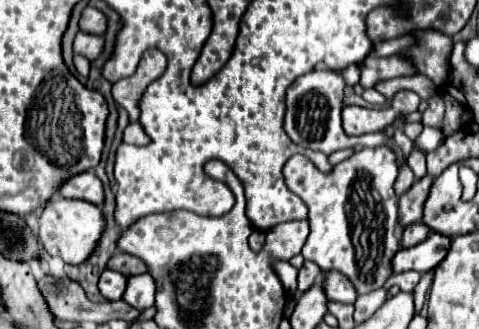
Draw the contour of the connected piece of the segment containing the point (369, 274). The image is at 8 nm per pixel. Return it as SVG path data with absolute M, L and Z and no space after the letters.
M389 145L375 149L361 149L345 161L337 163L329 173L321 173L303 155L293 155L283 167L287 187L297 193L309 207L309 237L303 245L303 257L317 263L323 271L335 269L349 277L359 295L381 287L391 277L391 257L399 249L399 239L395 235L397 225L397 195L393 183L397 177L397 155Z

